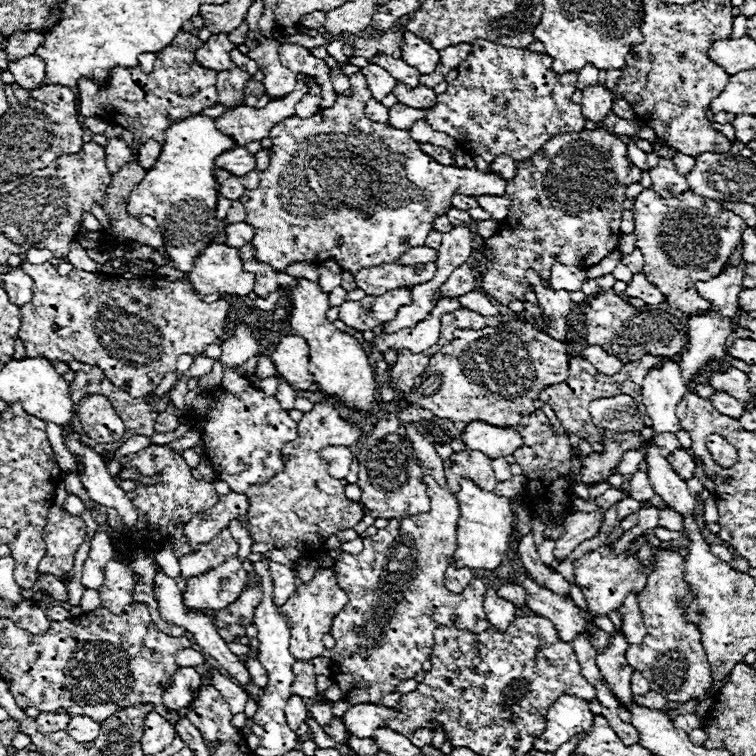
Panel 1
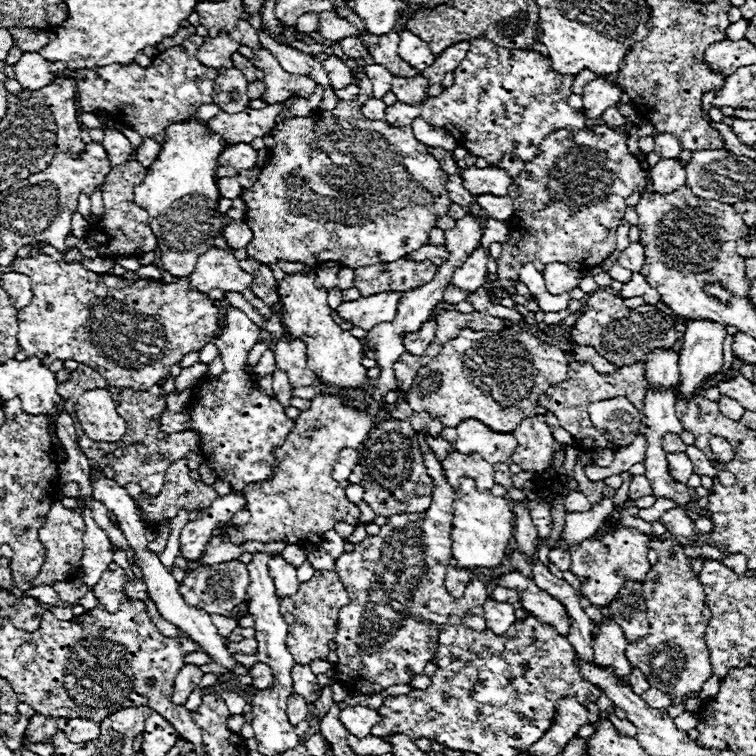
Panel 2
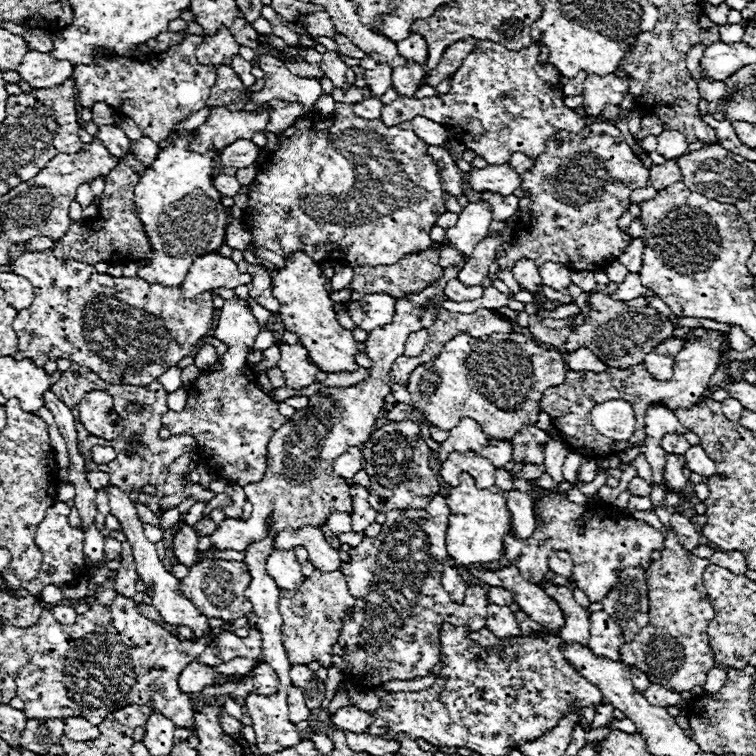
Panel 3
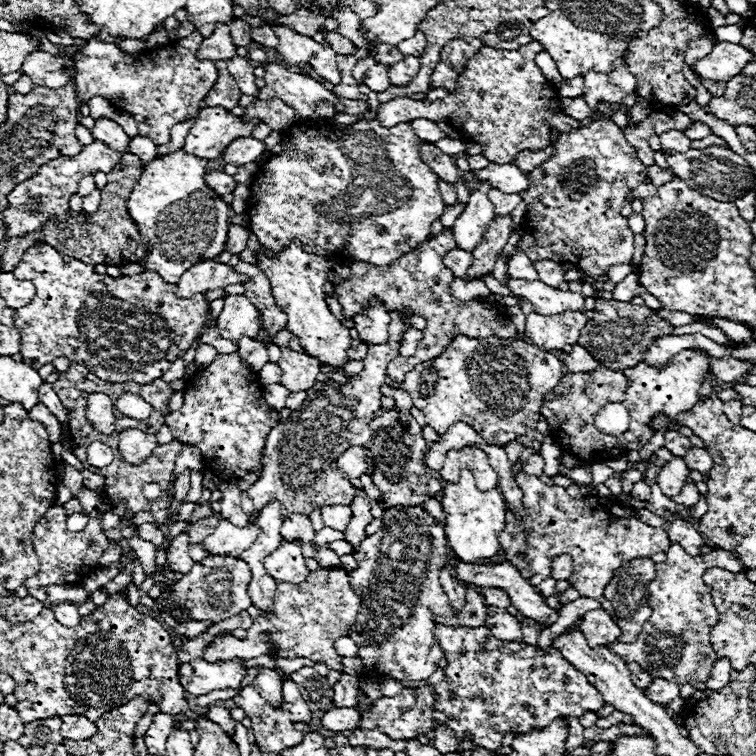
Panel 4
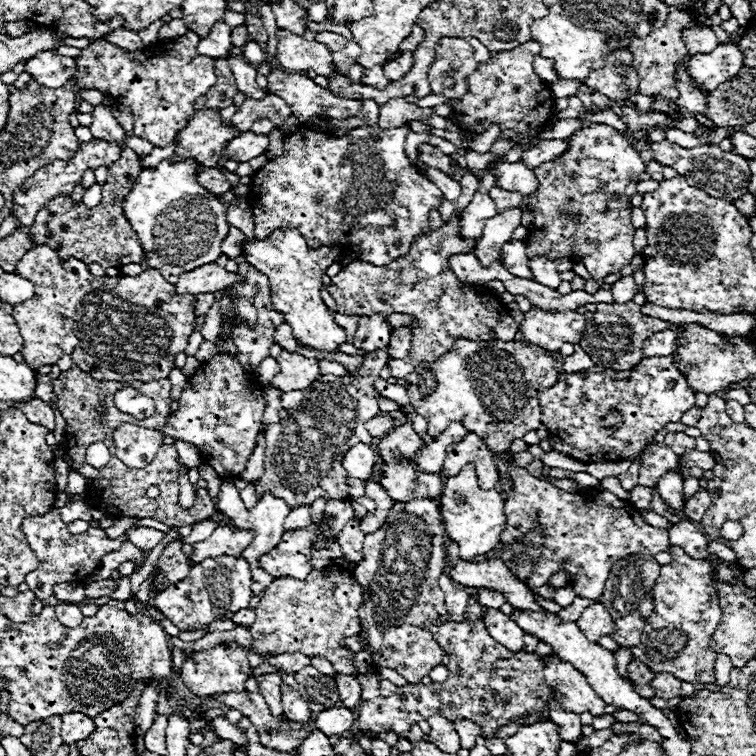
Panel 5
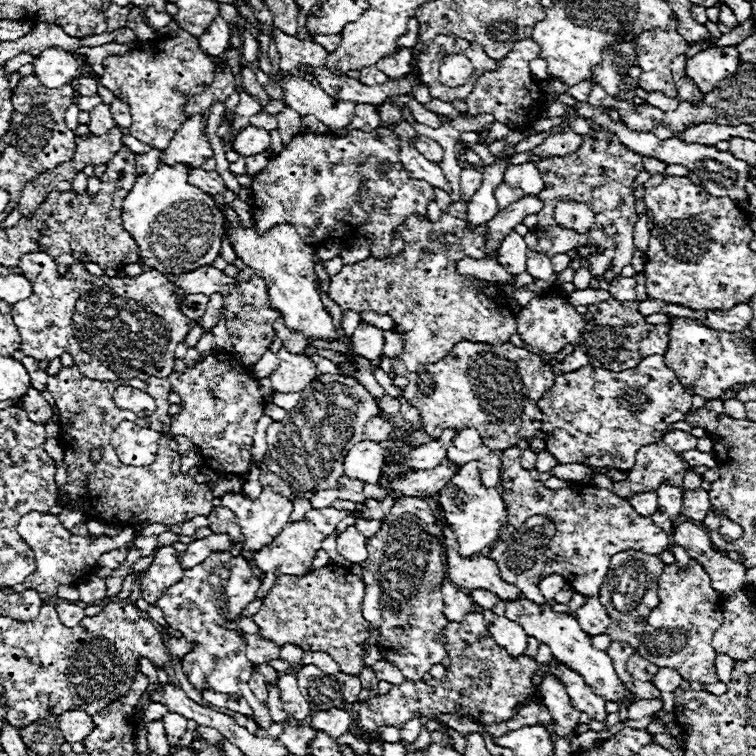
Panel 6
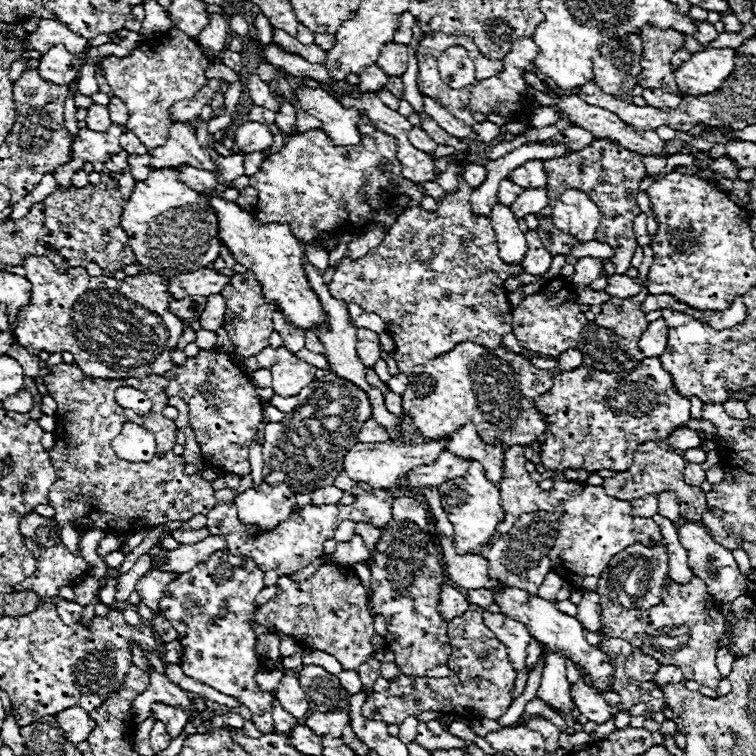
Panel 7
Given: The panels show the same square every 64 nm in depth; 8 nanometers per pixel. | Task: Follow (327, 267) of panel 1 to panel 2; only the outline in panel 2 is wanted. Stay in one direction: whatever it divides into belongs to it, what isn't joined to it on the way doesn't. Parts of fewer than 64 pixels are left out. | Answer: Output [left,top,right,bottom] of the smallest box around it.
[316,264,340,288]

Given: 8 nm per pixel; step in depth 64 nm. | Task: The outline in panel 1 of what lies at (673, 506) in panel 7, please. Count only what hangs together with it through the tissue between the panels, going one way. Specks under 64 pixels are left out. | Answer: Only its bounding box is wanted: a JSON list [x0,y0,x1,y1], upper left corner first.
[668,448,694,480]

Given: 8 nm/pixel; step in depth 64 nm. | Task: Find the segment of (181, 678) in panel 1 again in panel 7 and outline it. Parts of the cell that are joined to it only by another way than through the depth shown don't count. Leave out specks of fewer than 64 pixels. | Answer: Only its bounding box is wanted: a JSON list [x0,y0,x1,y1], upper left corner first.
[160,550,274,734]

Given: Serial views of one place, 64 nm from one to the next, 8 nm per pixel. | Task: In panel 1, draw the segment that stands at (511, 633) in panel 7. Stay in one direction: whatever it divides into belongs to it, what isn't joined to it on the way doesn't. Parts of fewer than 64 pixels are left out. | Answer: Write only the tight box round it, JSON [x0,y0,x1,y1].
[484,588,516,630]

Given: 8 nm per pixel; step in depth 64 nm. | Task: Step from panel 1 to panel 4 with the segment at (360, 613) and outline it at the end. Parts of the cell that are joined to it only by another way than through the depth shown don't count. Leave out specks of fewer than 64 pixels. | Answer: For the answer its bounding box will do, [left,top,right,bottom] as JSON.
[348,498,486,680]

